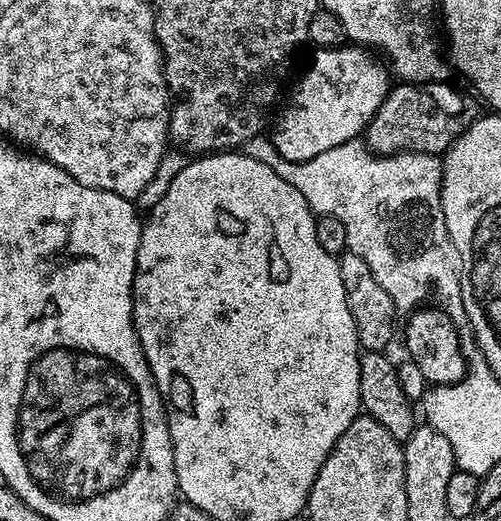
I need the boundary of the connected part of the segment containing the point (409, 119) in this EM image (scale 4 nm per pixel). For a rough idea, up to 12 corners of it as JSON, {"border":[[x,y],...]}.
{"border":[[396,82],[367,123],[376,155],[442,156],[481,114],[450,82]]}

